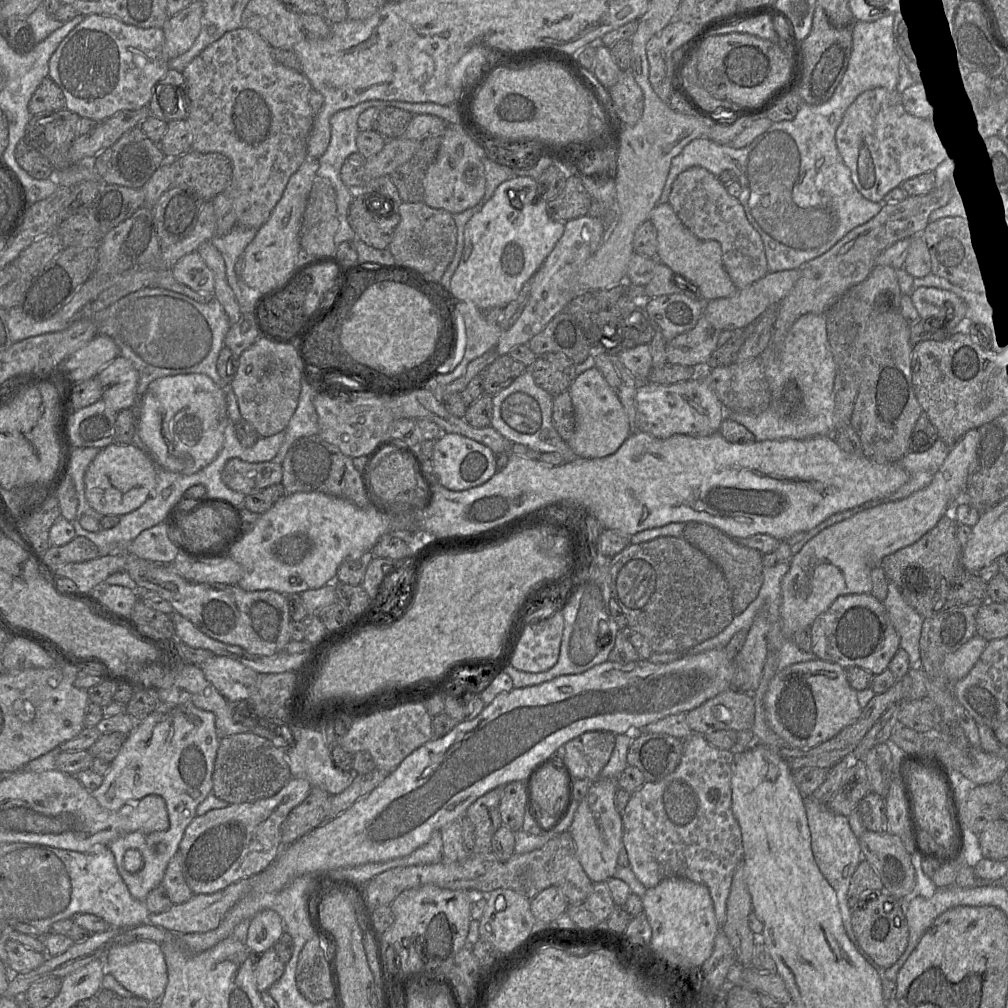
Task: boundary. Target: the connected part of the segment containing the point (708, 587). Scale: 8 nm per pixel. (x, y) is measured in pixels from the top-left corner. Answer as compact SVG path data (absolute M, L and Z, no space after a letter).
M664 536L644 543L630 543L625 549L611 558L610 573L612 596L625 614L628 626L648 640L653 653L670 653L679 654L680 656L688 654L696 645L718 635L733 620L731 590L722 571L707 555L682 538Z

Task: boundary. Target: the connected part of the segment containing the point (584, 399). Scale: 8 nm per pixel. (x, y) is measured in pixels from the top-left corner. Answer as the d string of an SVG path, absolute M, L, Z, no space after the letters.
M590 368L577 375L569 387L576 429L567 441L578 458L601 458L615 453L631 434L631 426L619 398L601 372Z

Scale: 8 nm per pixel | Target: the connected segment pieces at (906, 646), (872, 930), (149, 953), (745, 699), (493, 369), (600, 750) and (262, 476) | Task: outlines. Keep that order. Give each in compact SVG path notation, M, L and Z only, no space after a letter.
M887 581L888 593L882 601L889 618L900 636L900 648L907 651L911 667L921 660L920 637L923 616L902 597L897 586Z
M885 889L863 908L852 911L852 927L863 950L883 969L893 966L907 947L909 929L904 910L900 900Z
M137 940L112 947L104 957L107 972L136 997L159 1001L168 984L165 957L159 944L150 940Z
M725 690L687 712L686 718L693 733L702 735L715 730L751 730L755 720L754 695Z
M509 354L497 357L486 368L484 393L493 397L508 387L525 370L526 366L513 359Z
M589 731L564 744L564 761L575 779L590 782L600 777L615 747L615 735L608 731Z
M233 458L227 461L221 477L228 488L249 495L281 483L282 475L282 464L272 460L249 463L239 458Z

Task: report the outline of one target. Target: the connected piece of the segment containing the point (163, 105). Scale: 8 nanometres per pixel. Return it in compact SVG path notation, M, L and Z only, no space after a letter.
M170 68L155 85L148 106L152 116L166 123L172 120L185 120L191 103L183 74Z

